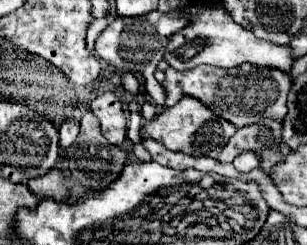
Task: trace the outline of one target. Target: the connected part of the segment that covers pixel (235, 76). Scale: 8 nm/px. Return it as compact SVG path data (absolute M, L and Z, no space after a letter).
M195 66L191 70L165 70L167 78L163 82L167 100L165 106L173 106L181 96L199 98L205 106L209 106L217 116L233 122L237 128L261 122L265 118L283 120L287 112L287 92L291 88L291 78L287 74L279 74L279 70L261 70L255 66L237 66L233 70L221 70L211 66Z

